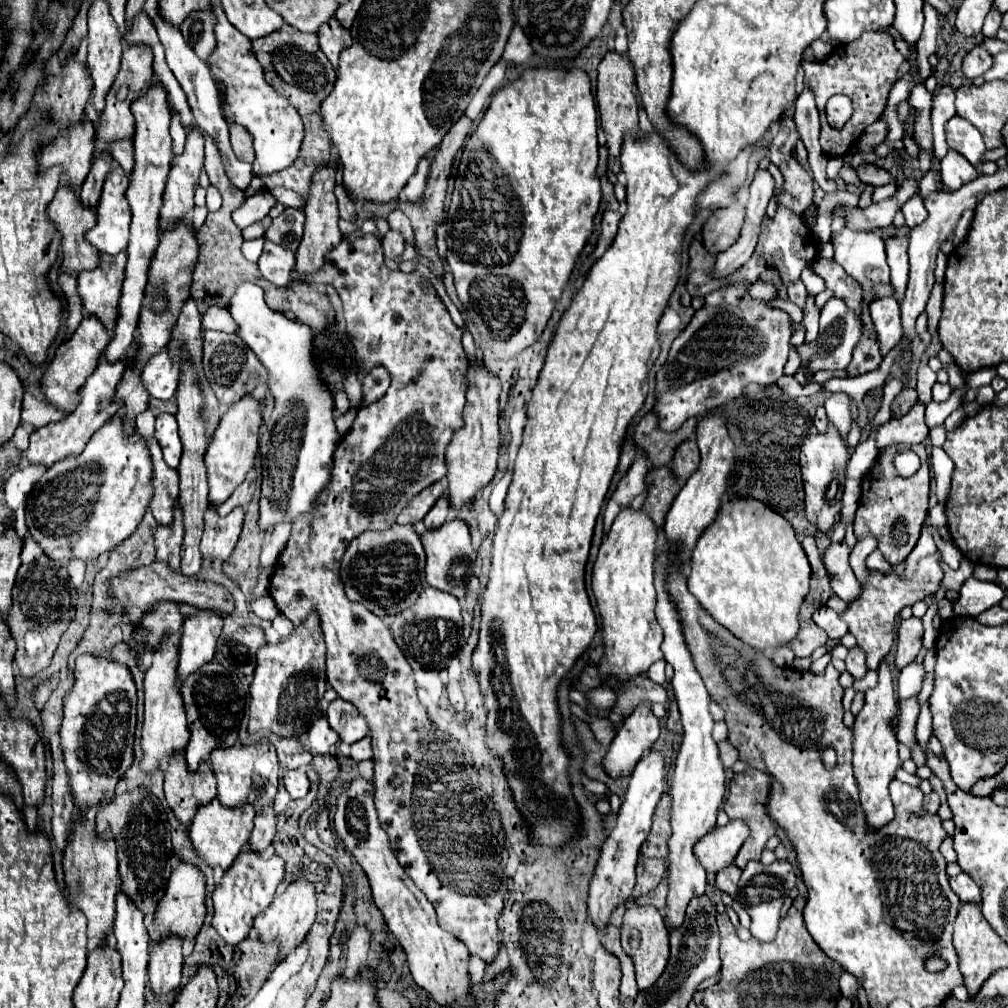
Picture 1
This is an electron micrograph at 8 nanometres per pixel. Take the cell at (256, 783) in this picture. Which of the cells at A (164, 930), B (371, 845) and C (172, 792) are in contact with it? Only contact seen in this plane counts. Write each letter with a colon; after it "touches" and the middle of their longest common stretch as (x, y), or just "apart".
A: apart
B: apart
C: touches (213, 776)

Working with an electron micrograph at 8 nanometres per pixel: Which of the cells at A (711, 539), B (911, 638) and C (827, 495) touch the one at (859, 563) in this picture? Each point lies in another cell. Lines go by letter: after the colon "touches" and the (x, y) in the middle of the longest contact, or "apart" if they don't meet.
A: apart
B: apart
C: apart

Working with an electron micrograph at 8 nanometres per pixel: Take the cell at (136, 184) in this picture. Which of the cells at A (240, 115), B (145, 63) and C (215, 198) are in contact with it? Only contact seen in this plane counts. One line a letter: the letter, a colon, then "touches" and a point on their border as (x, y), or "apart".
A: apart
B: touches (131, 111)
C: apart

